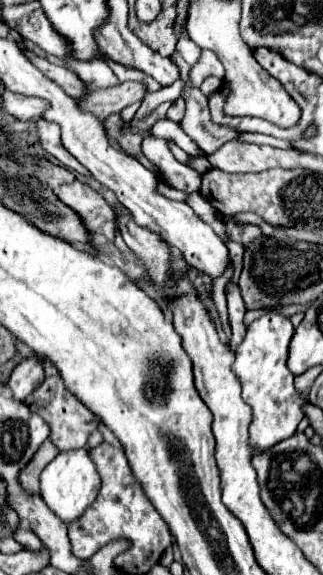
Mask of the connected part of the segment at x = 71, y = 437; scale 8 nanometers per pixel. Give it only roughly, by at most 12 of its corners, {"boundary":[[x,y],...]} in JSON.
{"boundary":[[60,374],[24,404],[50,424],[50,440],[82,448],[102,424]]}

